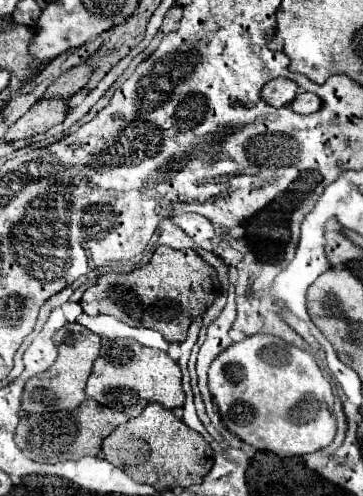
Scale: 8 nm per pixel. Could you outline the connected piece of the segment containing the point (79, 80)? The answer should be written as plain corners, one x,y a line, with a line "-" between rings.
89,61
77,65
77,67
73,67
73,69
69,69
69,71
65,71
65,73
47,89
45,99
47,99
49,95
65,95
65,99
73,97
79,89
85,87
85,83
87,83
89,77
91,77
91,71
93,71
93,65
91,65

